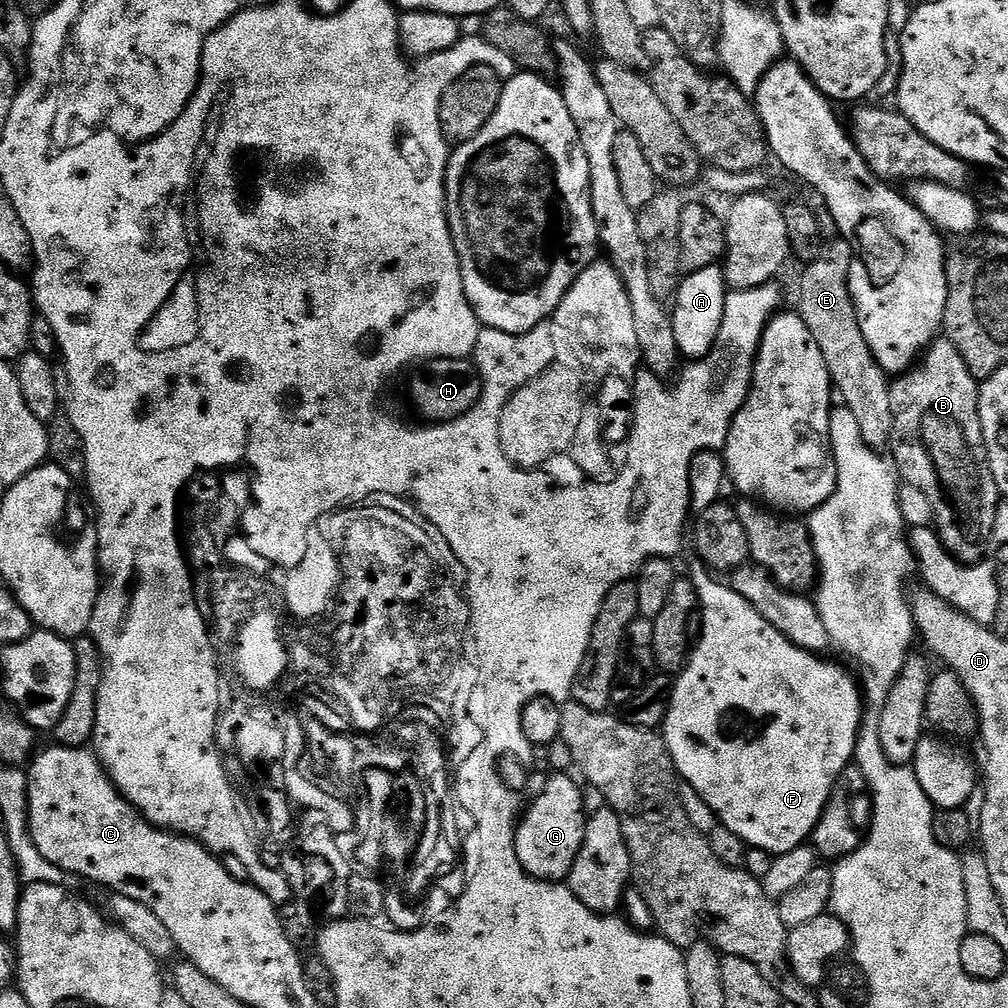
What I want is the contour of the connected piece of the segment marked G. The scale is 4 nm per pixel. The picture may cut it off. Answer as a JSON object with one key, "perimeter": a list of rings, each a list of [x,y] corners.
{"perimeter":[[[552,774],[532,805],[519,817],[516,826],[516,849],[522,870],[546,884],[567,881],[570,870],[582,850],[588,816],[584,811],[584,794],[568,774]]]}

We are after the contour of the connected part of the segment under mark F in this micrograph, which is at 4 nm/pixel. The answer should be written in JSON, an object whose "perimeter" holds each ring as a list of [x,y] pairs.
{"perimeter":[[[704,580],[702,582],[699,581],[698,591],[700,593],[698,639],[695,641],[694,647],[691,649],[688,662],[684,665],[683,672],[679,673],[674,680],[672,705],[669,706],[668,717],[666,717],[662,725],[664,744],[668,747],[668,753],[672,755],[672,765],[676,767],[677,777],[679,777],[683,783],[692,786],[694,790],[701,795],[706,804],[710,806],[710,810],[712,810],[717,816],[719,823],[723,825],[723,827],[728,828],[734,834],[738,834],[738,838],[742,838],[749,848],[761,848],[762,850],[772,853],[773,857],[782,856],[787,854],[788,851],[794,851],[794,849],[799,848],[800,845],[803,845],[805,841],[811,837],[812,831],[816,829],[816,823],[820,820],[820,815],[824,813],[824,807],[827,806],[828,799],[832,796],[834,789],[837,787],[838,781],[836,781],[836,779],[843,774],[844,767],[846,767],[847,764],[851,765],[853,763],[856,755],[856,739],[860,733],[860,722],[864,719],[864,713],[866,711],[866,701],[862,695],[862,689],[858,683],[857,677],[853,675],[853,673],[851,676],[851,674],[848,673],[842,665],[831,664],[830,661],[824,660],[828,658],[821,658],[815,652],[807,652],[798,646],[794,646],[794,642],[790,642],[790,638],[786,638],[778,630],[774,630],[774,626],[770,626],[770,622],[766,622],[766,618],[762,618],[762,614],[758,614],[758,610],[754,610],[754,606],[750,606],[750,602],[746,602],[746,598],[742,598],[742,594],[738,594],[732,589],[732,587],[724,585],[723,588],[723,586],[716,580]]]}

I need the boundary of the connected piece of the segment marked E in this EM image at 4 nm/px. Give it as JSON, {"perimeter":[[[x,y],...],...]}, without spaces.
{"perimeter":[[[836,238],[816,259],[804,268],[804,277],[800,280],[800,308],[798,315],[802,322],[814,334],[822,358],[826,358],[832,387],[842,399],[843,407],[854,414],[858,427],[862,429],[862,438],[866,446],[884,450],[892,443],[894,414],[892,413],[892,390],[890,376],[878,366],[866,338],[862,338],[862,326],[858,326],[858,314],[850,294],[850,262],[852,248],[848,241]]]}

